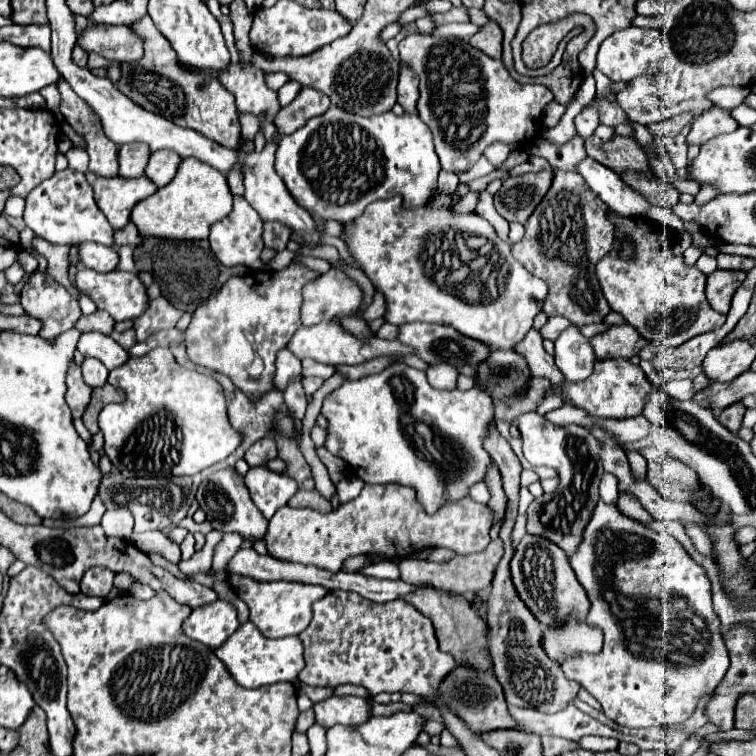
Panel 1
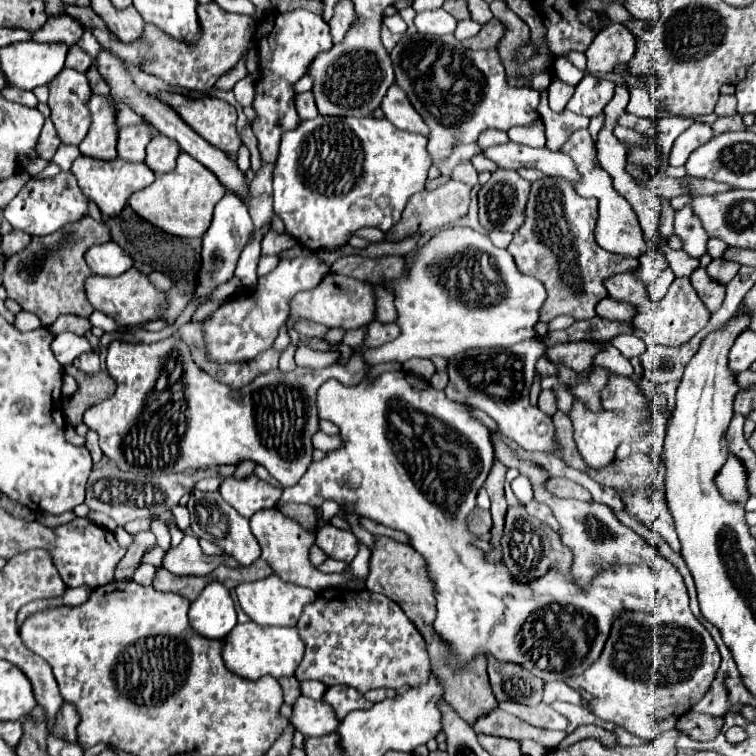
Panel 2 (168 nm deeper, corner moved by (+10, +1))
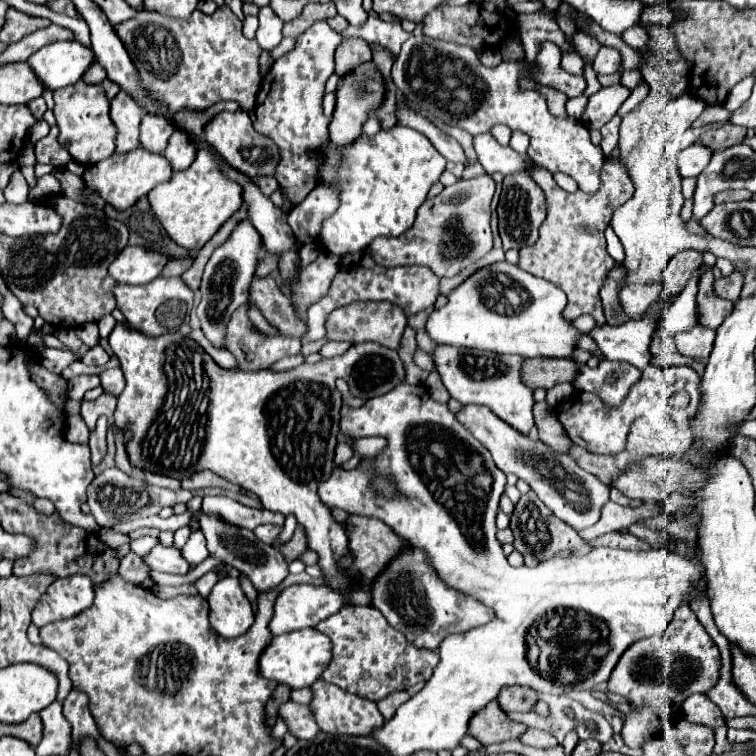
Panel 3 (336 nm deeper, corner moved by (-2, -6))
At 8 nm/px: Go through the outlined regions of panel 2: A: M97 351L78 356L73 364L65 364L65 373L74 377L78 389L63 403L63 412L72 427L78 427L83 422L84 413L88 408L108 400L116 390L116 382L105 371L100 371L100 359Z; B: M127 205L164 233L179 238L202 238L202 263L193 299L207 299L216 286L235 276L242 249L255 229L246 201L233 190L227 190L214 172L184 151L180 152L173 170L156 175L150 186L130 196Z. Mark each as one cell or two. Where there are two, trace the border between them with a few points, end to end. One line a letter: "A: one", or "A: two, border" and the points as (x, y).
A: two, border (72, 365), (86, 374), (100, 372)
B: two, border (227, 190), (213, 207), (212, 218), (203, 237)

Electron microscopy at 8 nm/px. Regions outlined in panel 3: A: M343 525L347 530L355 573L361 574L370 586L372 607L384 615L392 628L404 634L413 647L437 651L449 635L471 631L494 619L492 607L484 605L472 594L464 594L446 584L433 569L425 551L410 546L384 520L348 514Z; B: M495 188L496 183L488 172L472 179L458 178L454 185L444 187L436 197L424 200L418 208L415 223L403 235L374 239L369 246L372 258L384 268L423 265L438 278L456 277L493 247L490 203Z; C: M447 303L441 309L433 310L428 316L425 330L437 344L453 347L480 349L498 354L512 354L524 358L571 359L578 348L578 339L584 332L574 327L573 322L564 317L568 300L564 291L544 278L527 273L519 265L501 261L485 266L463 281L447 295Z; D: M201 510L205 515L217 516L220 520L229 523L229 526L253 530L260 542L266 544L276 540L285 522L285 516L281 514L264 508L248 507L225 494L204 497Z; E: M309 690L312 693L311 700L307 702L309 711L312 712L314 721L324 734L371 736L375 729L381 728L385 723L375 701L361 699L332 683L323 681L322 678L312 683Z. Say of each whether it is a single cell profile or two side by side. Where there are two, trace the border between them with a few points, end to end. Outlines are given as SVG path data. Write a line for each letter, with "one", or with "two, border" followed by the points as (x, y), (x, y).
A: two, border (408, 543), (387, 563), (368, 583)
B: one
C: one
D: two, border (280, 526), (273, 523), (263, 523), (253, 530)
E: one

